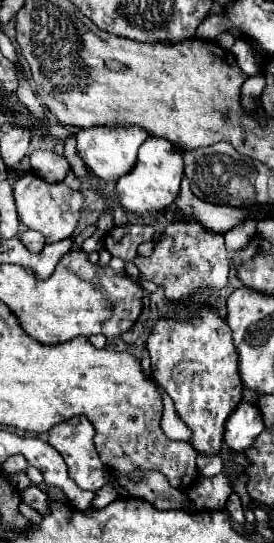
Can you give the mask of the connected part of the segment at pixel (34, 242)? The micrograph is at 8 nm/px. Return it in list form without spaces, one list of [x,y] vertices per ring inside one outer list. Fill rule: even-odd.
[[[25,230],[21,234],[21,242],[23,246],[29,250],[29,252],[41,252],[41,248],[45,246],[45,240],[43,240],[43,234],[35,232],[35,230]]]

